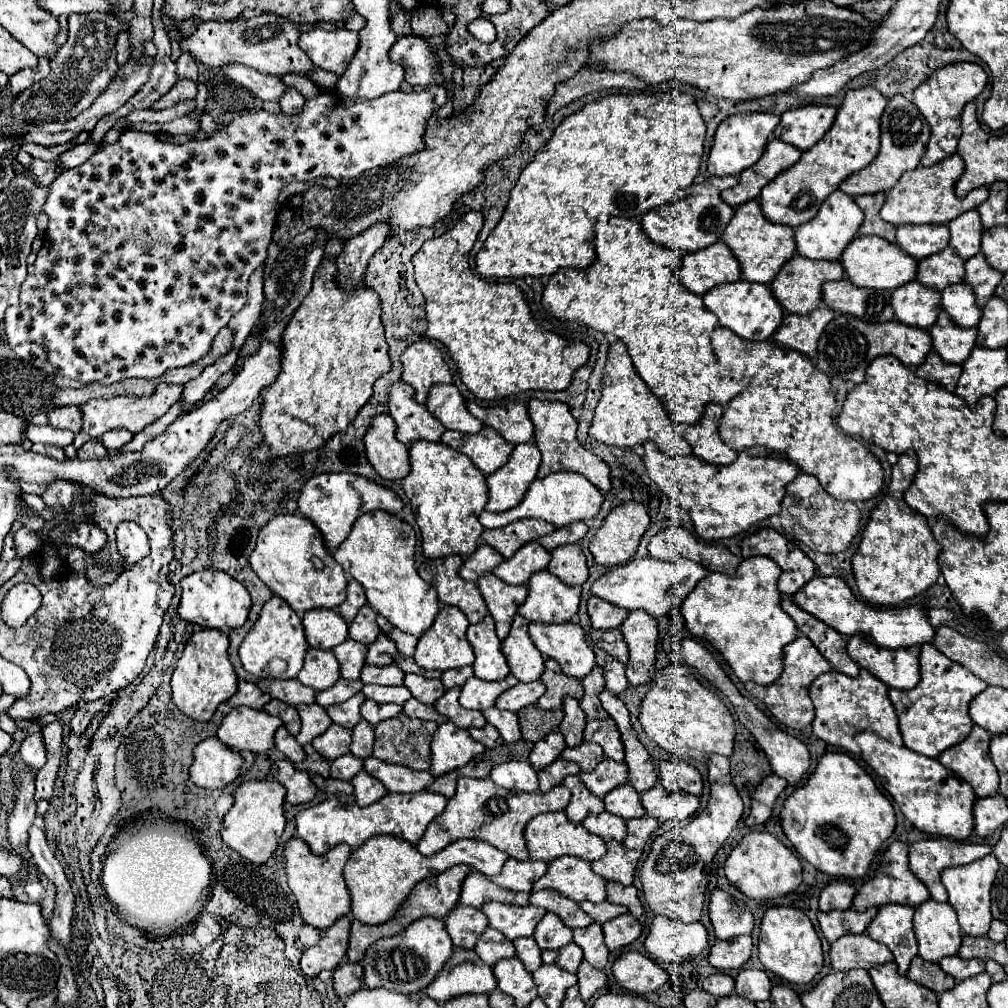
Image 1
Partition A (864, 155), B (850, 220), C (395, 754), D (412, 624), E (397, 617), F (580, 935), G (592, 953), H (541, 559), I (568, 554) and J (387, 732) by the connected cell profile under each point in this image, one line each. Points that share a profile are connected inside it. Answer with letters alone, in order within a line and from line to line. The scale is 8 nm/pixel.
A
B
C J
D E
F G
H
I

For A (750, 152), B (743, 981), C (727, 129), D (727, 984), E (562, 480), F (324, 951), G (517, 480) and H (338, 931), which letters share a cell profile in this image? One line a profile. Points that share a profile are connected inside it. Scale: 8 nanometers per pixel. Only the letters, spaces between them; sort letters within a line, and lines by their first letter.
A C
B
D
E
F H
G

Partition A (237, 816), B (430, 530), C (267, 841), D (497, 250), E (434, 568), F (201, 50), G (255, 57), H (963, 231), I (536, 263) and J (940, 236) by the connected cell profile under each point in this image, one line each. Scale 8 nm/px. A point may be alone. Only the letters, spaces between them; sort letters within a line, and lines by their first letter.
A C
B
D I
E
F G
H
J

